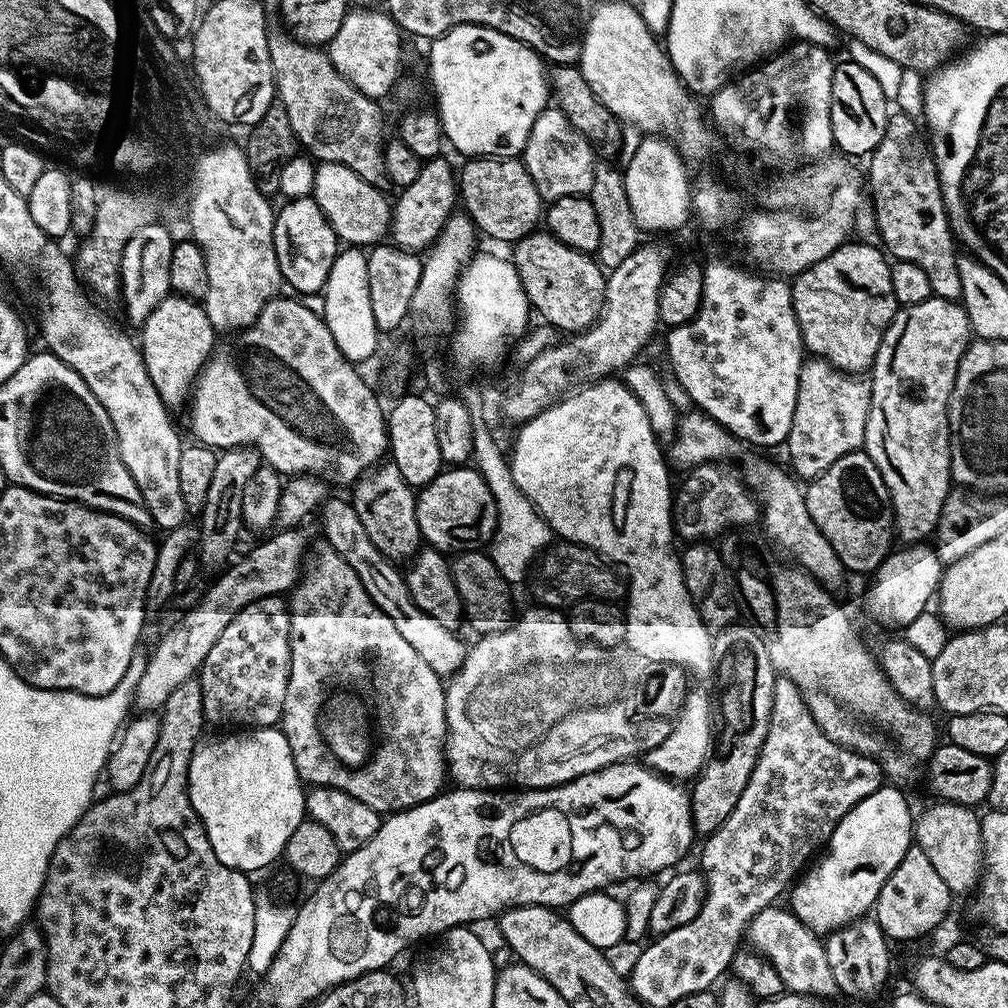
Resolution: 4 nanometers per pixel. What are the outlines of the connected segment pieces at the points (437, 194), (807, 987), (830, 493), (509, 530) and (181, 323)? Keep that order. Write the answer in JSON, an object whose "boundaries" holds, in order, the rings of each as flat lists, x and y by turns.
{"boundaries":[[[443,155,421,163,418,178,410,182,392,204,391,243,408,252,423,253,439,238,445,222,458,208,458,172]],[[773,906,763,908,748,924,746,940,749,945,782,974,782,982,789,992,810,994,821,998,837,995,834,973,830,971,830,962,826,962,824,940,812,932,787,907]],[[861,450,838,458,830,470,807,485,804,501,810,518,814,518,814,526,834,546,834,554,838,554,845,569,849,573,875,573,893,547,894,517,886,482,868,453]],[[482,422,474,423,474,450,471,463,490,486,490,494,494,494,496,503,496,533,490,541,490,557,500,571,500,577,507,580,509,585,516,586,523,576,525,579,529,575,540,553,553,543,554,533,527,496,518,490,505,449,504,452,500,449,495,434]],[[170,294,158,302,139,332,138,347,144,356,150,382,154,382,165,404,175,406,183,396,185,399,186,393,195,385,196,377,214,351,218,333,212,327,210,318,206,318,203,303,179,294]]]}

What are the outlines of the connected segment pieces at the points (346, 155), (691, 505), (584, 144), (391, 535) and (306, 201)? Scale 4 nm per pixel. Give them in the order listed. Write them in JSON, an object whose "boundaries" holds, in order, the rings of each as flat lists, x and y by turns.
{"boundaries":[[[275,22,268,25,268,45,270,46,270,58,276,75,276,94,279,103,286,106,286,114,290,114,290,126,294,130,297,141,309,148,317,161,325,164,341,164,350,166,354,174,358,174,366,182,375,184,377,188,384,190,389,187,388,175,384,169,384,116,380,113,381,105,371,100,366,94,362,94,330,62,327,51,315,44,303,44,291,35,289,29,283,23]],[[720,462,697,464,685,475,688,477,681,482,680,488,678,484,675,489,672,501,674,532,684,542,712,542,729,530,747,529,747,524,761,519,762,509,755,495,741,477,740,481,730,469,724,467,728,466]],[[555,106,545,108,530,130,522,159,534,186,538,186,541,201,551,202,567,196,587,196,594,182,594,170,598,163,597,153,581,132]],[[381,462,364,473,351,489,350,502,362,521,362,527,370,542,387,560,393,562,411,561,422,547,422,537,416,517,417,493,398,474,398,466,391,462]],[[311,195,289,199,284,209,275,213,272,221,274,234,274,250,278,258,280,274,285,285,293,288,293,293,323,293,324,283,330,274,330,266,334,266,334,258,338,251,338,241,326,214,313,200]]]}

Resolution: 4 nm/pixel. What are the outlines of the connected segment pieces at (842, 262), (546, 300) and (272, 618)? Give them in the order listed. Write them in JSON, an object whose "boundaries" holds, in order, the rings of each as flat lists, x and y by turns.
{"boundaries":[[[852,243,841,244,838,250,834,250,834,254,822,258,822,262,810,266,791,281,792,305,804,347,813,357,828,360,844,372,864,374,876,360,878,346,890,322,896,317,898,305,894,298,892,264,886,259,885,253,872,244]],[[537,230,515,241,516,248,510,253,512,265,518,270,518,278,522,278,522,290,526,290,528,303,548,324,561,328,564,334,575,334,590,327,600,317,604,308,604,295,606,294,606,272,603,267,589,253,579,252,566,242,558,242,552,233,547,230]],[[283,595,262,597,260,601,245,606,230,622,210,654,201,665,198,679,202,686,204,718,209,725,225,720,237,729,270,728,279,725,282,706,286,702,286,686,290,678,290,604]]]}

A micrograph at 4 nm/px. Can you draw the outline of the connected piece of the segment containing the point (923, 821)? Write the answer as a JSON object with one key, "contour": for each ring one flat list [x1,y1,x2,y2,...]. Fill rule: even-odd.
{"contour":[[932,802,924,813,917,815,914,820,914,844,915,847,930,858,934,870,942,882,952,893,971,893,980,883,982,861,984,858,984,843,982,842,982,830,980,829,980,816,969,805,950,804,947,802]]}

